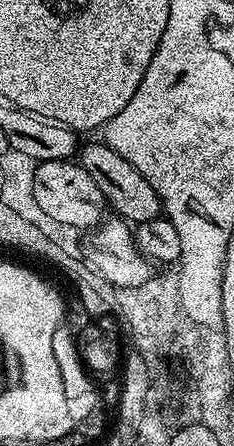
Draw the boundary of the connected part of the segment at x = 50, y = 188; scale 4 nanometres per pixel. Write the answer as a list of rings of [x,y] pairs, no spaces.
[[[41,160],[32,172],[32,200],[48,220],[68,228],[91,230],[106,216],[102,190],[94,186],[94,178],[78,162],[72,160]]]

